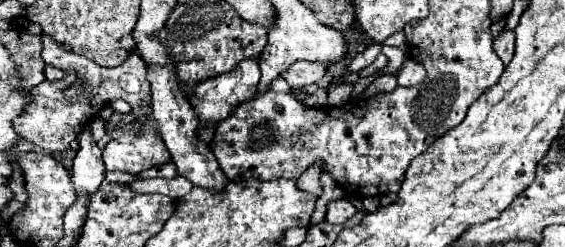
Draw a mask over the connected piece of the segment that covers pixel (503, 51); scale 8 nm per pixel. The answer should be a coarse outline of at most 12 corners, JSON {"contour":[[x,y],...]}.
{"contour":[[502,30],[494,50],[508,64],[514,56],[514,32]]}

